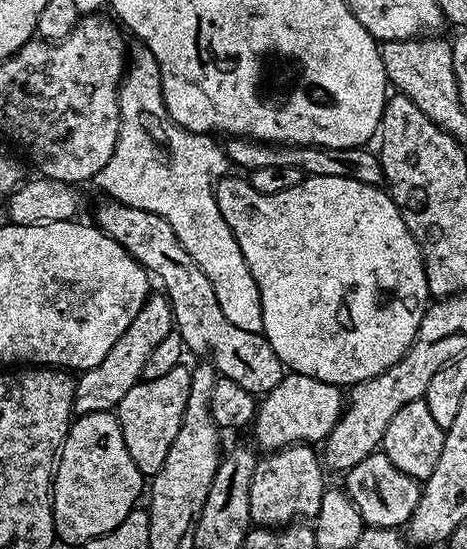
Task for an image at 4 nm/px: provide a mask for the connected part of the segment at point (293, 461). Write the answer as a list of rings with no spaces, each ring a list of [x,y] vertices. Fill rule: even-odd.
[[[311,445],[282,447],[280,451],[264,454],[256,462],[253,481],[249,485],[252,524],[259,529],[283,529],[294,524],[298,515],[313,517],[321,509],[321,497],[325,490],[323,471],[324,464]]]

